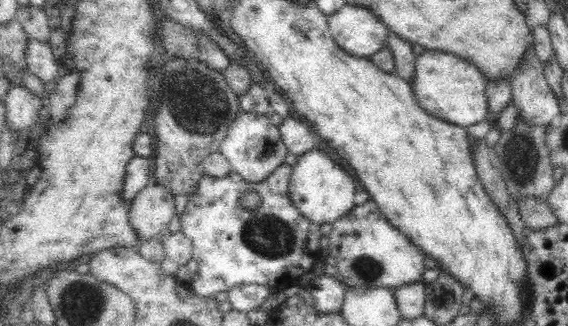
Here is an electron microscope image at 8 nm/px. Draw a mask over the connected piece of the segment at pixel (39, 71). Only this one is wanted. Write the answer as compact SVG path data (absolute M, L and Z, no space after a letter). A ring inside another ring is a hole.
M28 39L29 45L25 53L27 70L32 73L39 81L47 86L49 83L55 84L59 79L57 76L57 62L51 52L49 43L39 43Z

